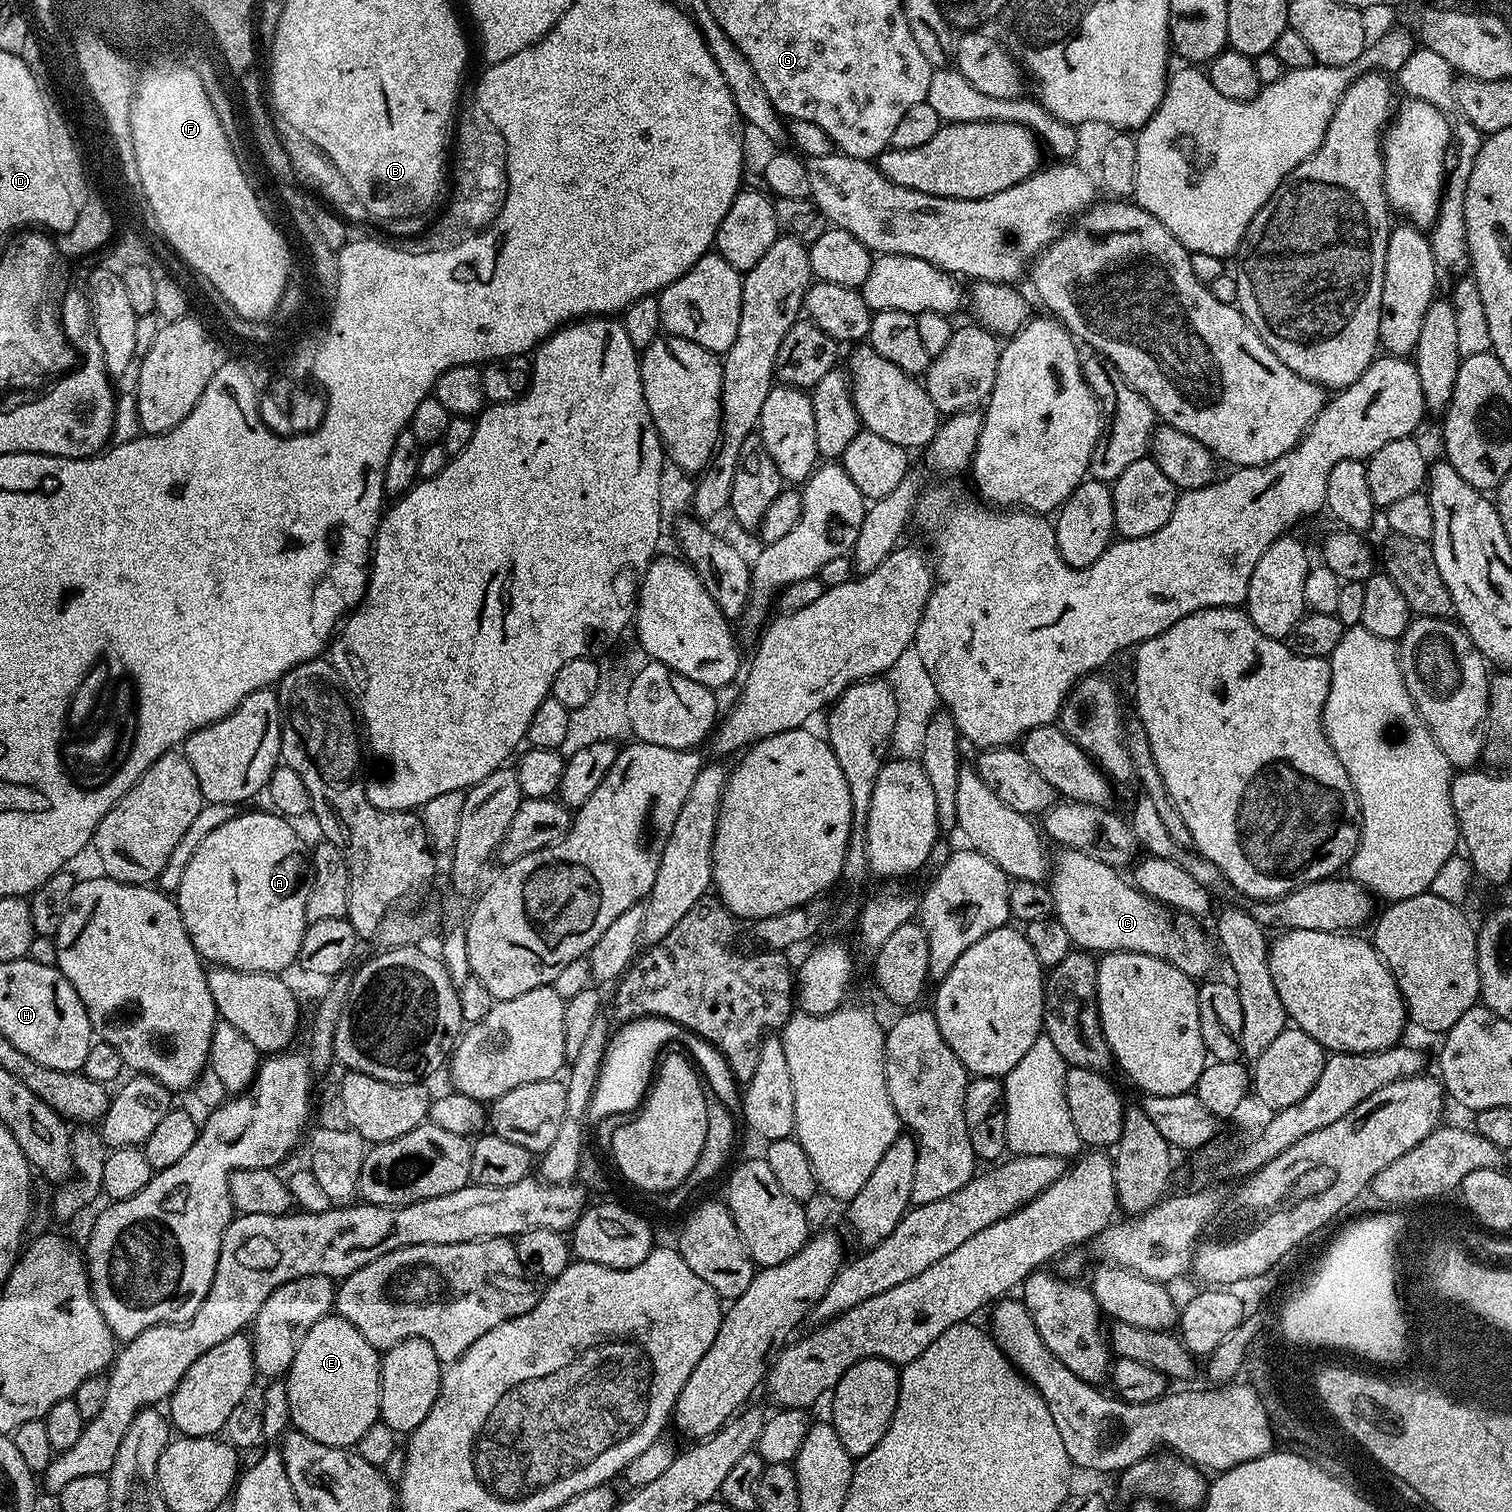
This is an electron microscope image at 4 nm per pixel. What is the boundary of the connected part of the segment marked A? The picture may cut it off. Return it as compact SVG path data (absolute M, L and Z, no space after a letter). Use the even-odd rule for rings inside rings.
M241 811L230 822L218 826L218 830L211 832L207 836L206 842L202 842L202 846L198 846L198 850L194 850L194 858L190 858L190 862L186 866L186 874L182 874L182 882L174 893L174 899L180 908L182 922L186 926L188 936L191 938L196 951L200 953L205 961L211 962L213 960L211 962L213 965L242 970L243 972L280 974L283 973L283 968L288 968L291 964L295 965L297 963L300 947L302 946L302 938L304 937L304 929L310 923L306 918L306 902L312 889L312 865L310 863L309 849L307 847L304 849L304 844L300 841L299 834L288 825L291 823L275 811L267 811Z

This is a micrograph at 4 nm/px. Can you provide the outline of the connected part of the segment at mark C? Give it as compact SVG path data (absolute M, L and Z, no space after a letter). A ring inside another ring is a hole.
M1064 848L1060 852L1057 858L1055 855L1054 869L1050 880L1053 913L1060 911L1060 880L1064 880L1064 888L1068 888L1068 908L1072 908L1072 912L1068 912L1068 916L1061 916L1058 921L1065 927L1075 947L1096 954L1118 951L1142 952L1147 956L1158 957L1160 960L1172 964L1176 969L1182 970L1184 974L1195 980L1210 974L1208 972L1213 970L1218 952L1215 943L1209 942L1199 926L1201 923L1195 917L1183 914L1172 915L1169 909L1149 899L1125 877L1123 879L1117 869L1106 863L1098 862L1097 859L1090 858L1089 855L1082 854L1081 851L1073 848ZM1100 896L1104 896L1104 900L1108 900L1108 904L1100 904Z

